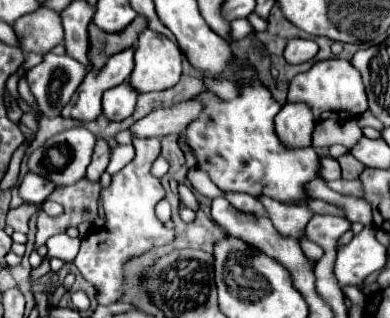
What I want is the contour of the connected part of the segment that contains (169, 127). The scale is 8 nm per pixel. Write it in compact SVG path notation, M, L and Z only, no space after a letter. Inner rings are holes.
M184 101L170 109L158 109L148 113L146 117L132 123L128 129L136 139L148 137L164 137L164 135L178 135L192 117L198 117L200 105L196 101Z

